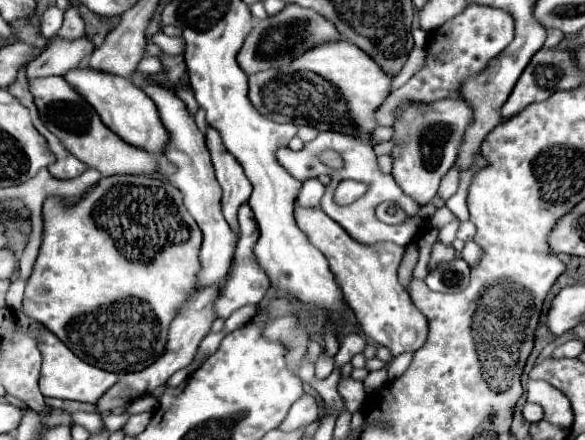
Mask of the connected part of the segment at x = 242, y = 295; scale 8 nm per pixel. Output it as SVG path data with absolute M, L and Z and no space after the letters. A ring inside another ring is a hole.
M244 203L238 211L238 221L240 221L240 237L238 237L238 245L236 245L236 251L234 251L234 267L232 267L232 275L226 283L226 287L222 289L222 295L218 297L216 301L216 315L222 317L222 319L228 319L236 309L244 307L244 305L256 305L262 301L262 297L266 295L268 287L270 287L270 279L268 275L264 273L264 269L256 263L256 257L254 257L254 245L260 237L260 231L258 231L258 225L256 225L256 219L254 219L254 213L250 209L248 203Z

